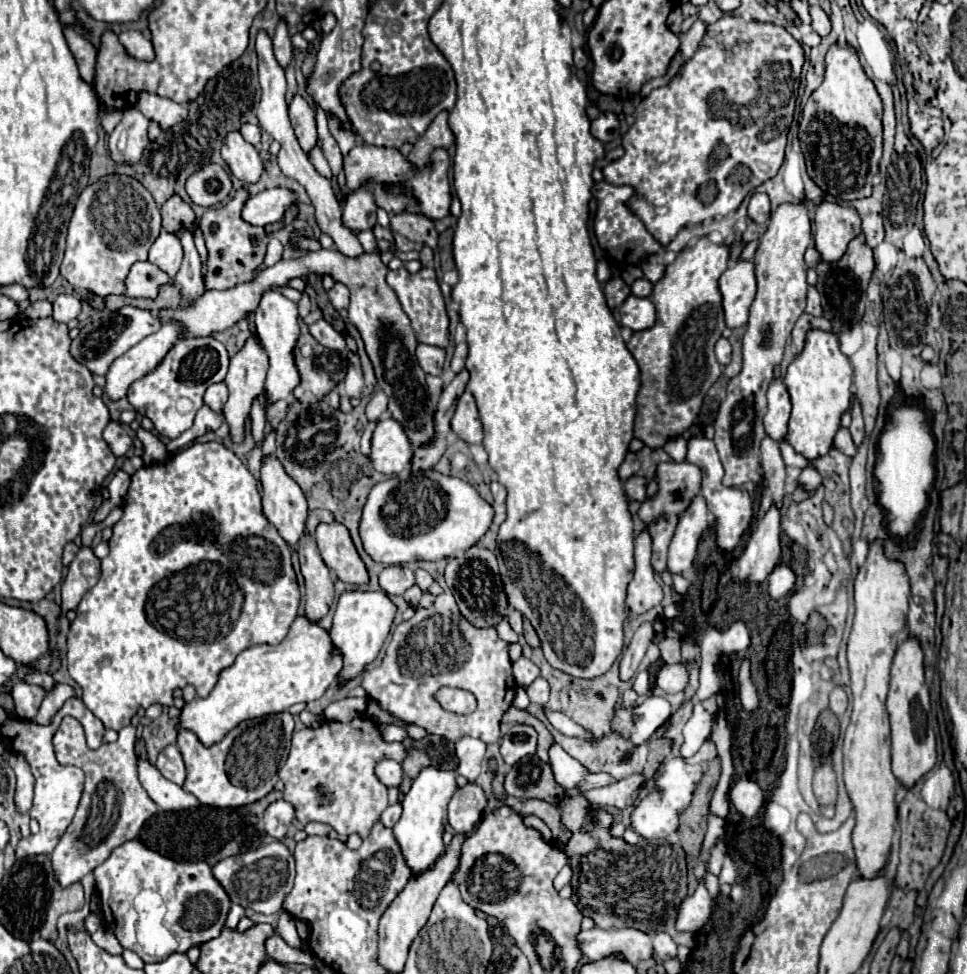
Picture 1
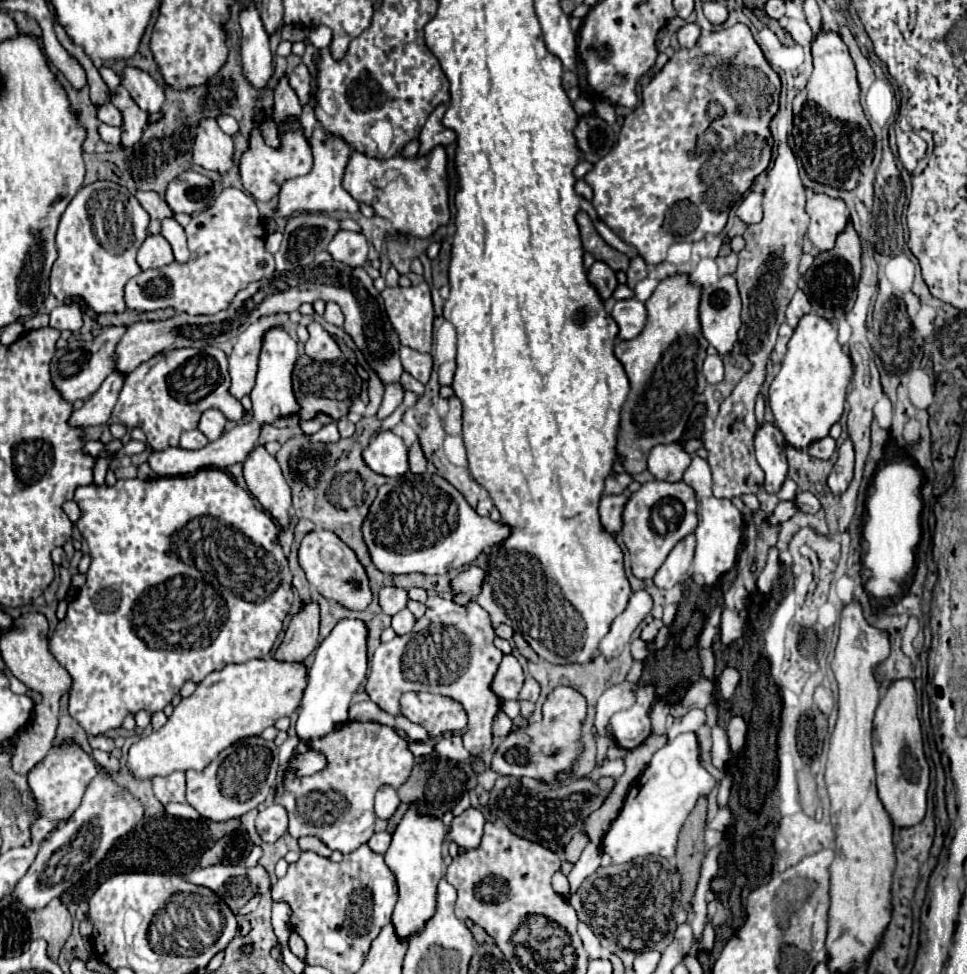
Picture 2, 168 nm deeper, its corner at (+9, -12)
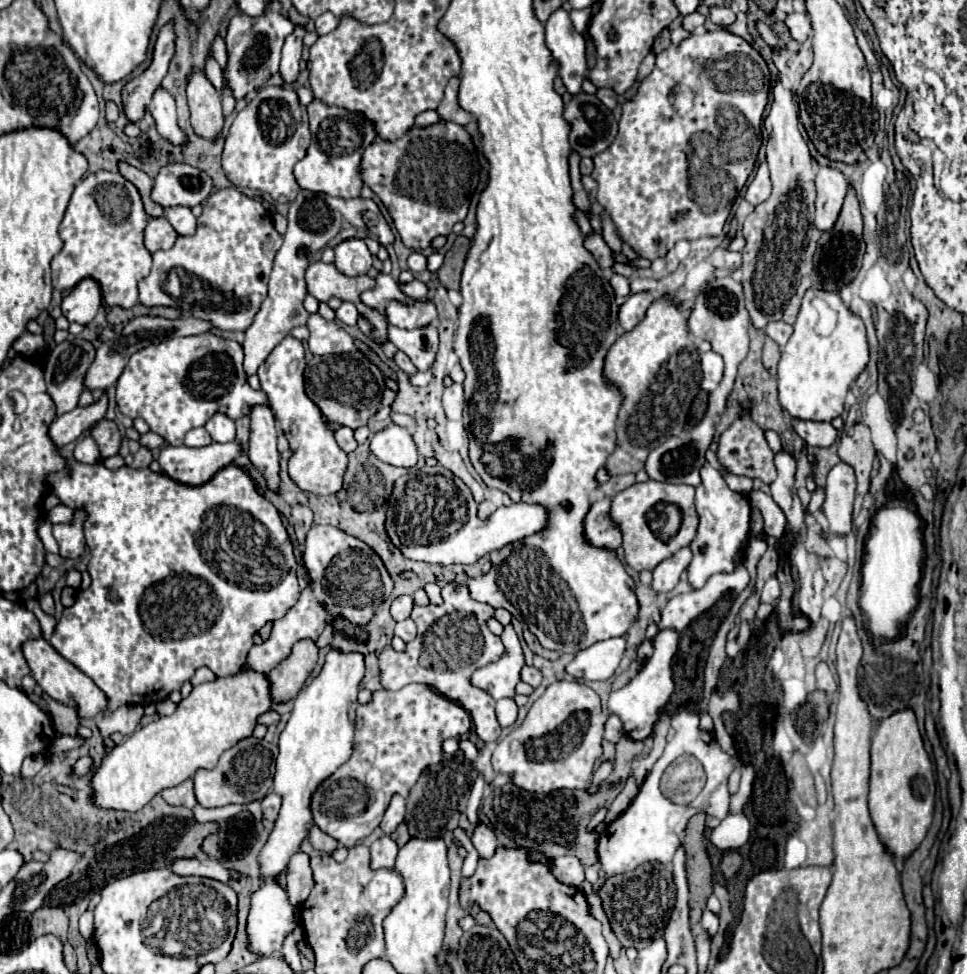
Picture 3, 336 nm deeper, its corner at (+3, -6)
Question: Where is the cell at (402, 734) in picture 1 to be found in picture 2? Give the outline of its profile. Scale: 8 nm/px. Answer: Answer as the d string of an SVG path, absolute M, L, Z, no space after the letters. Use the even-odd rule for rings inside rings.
M409 742L409 750L415 757L426 756L434 752L434 746L427 742Z

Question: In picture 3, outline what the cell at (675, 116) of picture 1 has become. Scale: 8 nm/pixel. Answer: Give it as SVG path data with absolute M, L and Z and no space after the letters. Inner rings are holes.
M725 28L701 34L701 42L689 36L683 44L669 46L657 54L653 72L641 82L637 94L623 102L617 138L605 152L593 158L595 168L591 172L599 184L599 204L637 256L649 260L663 258L679 240L719 236L723 232L737 192L755 168L769 84L771 74L761 54Z

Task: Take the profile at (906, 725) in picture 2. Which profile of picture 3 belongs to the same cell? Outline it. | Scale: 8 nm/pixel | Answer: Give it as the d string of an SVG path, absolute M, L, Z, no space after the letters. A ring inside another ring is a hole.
M911 710L895 712L891 718L881 720L875 736L871 740L871 778L869 778L869 814L881 836L889 854L897 860L907 860L925 838L931 820L933 820L933 806L935 806L935 778L931 760L923 748L923 740L917 728L915 714Z

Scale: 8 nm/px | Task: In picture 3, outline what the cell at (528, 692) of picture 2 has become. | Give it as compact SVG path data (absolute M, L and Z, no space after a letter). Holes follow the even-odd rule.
M523 666L521 680L527 682L527 684L531 684L533 688L537 688L541 684L541 672L535 666Z

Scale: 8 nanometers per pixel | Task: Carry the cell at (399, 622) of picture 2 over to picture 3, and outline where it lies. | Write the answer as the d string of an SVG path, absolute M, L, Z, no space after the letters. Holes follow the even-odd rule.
M407 618L407 620L403 620L403 622L397 622L397 626L395 626L395 636L399 636L399 638L405 640L405 642L415 640L415 636L417 636L415 622L413 622L411 618Z

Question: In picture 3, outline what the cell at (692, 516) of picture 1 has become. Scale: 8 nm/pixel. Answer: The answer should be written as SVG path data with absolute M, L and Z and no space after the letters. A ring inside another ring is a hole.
M681 548L677 554L673 554L671 558L663 560L661 564L657 564L657 568L653 570L651 588L655 592L671 592L677 586L679 576L689 566L689 562L691 562L691 550Z

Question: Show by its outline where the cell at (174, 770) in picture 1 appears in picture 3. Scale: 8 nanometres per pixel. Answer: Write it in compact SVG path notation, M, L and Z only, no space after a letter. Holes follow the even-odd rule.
M185 780L179 786L167 788L167 790L161 792L161 796L171 806L185 806L185 808L197 806L197 800L195 800L195 794L193 794L193 780Z

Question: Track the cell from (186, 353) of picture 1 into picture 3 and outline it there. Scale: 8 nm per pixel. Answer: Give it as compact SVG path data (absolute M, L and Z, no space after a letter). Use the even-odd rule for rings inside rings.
M211 332L197 334L197 336L181 336L173 340L163 340L161 344L149 344L149 348L137 350L123 374L117 380L117 406L129 418L143 418L153 432L165 438L171 446L181 446L185 434L191 428L203 426L213 414L221 412L231 420L247 416L251 406L267 404L267 396L261 390L253 390L247 384L247 374L241 368L243 362L243 348L235 340L227 340L215 336Z

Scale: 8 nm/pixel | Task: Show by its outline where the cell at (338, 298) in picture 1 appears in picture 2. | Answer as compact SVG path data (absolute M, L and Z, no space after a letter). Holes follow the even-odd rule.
M329 302L325 306L325 314L323 318L329 322L329 324L335 324L335 326L343 326L343 312L339 310L339 306L335 302Z

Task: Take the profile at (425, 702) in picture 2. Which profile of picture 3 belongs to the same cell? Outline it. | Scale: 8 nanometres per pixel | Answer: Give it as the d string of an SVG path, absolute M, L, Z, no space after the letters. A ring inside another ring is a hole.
M407 684L397 692L375 690L367 704L357 706L351 758L311 798L313 822L345 848L355 846L379 826L395 794L407 798L419 774L441 762L443 742L467 734L469 728L469 714L427 684Z

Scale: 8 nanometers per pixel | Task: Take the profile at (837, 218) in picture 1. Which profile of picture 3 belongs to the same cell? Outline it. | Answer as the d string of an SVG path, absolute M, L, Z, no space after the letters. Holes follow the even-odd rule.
M819 166L816 180L816 200L813 225L819 230L831 230L839 212L841 212L841 204L843 198L847 194L849 182L843 176L843 172L839 172L833 166Z

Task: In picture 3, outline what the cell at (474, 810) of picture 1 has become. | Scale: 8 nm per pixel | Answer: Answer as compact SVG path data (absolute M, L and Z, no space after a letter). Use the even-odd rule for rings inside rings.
M485 824L477 826L471 842L473 842L473 846L477 848L477 852L479 852L481 858L489 858L489 856L493 856L493 852L497 850L497 836L495 836L495 832L493 832L489 826L485 826Z

